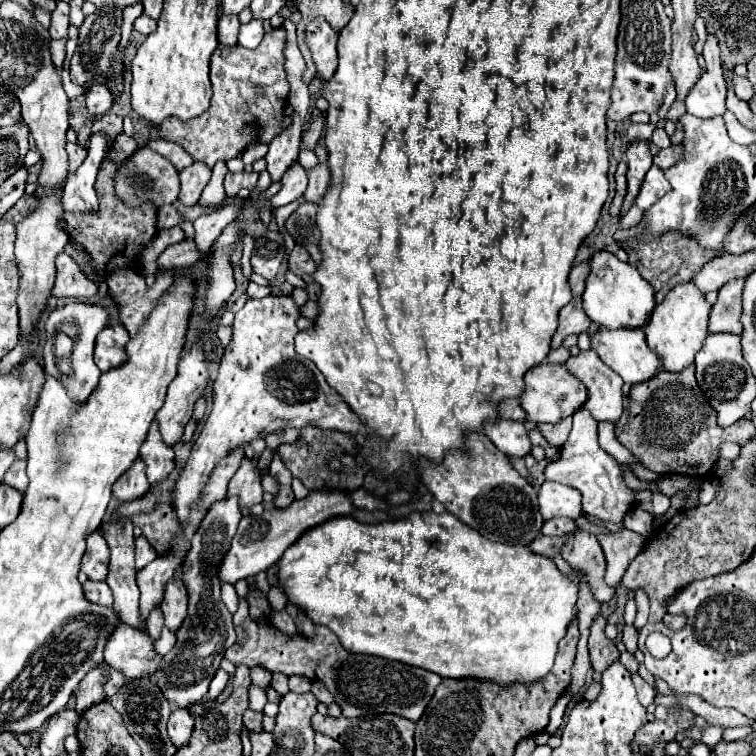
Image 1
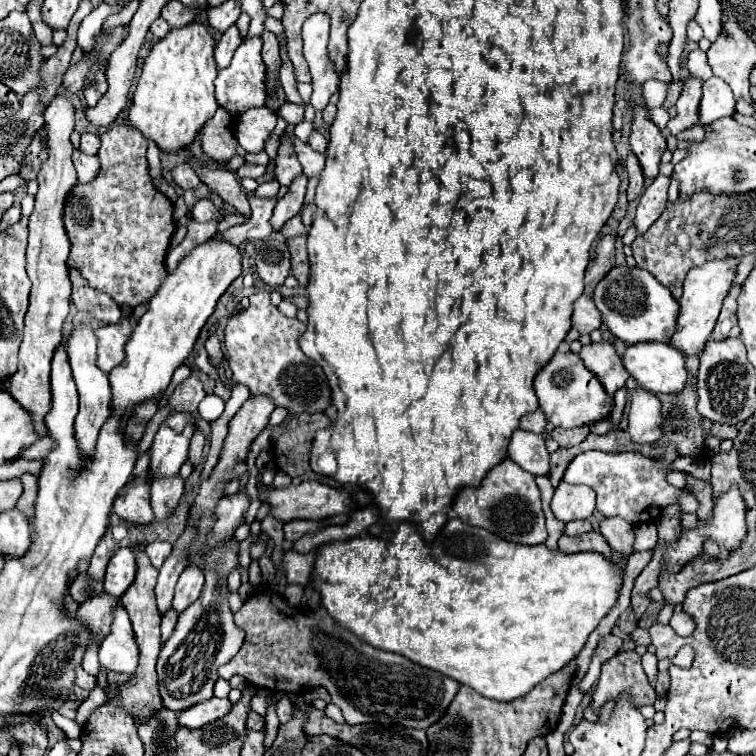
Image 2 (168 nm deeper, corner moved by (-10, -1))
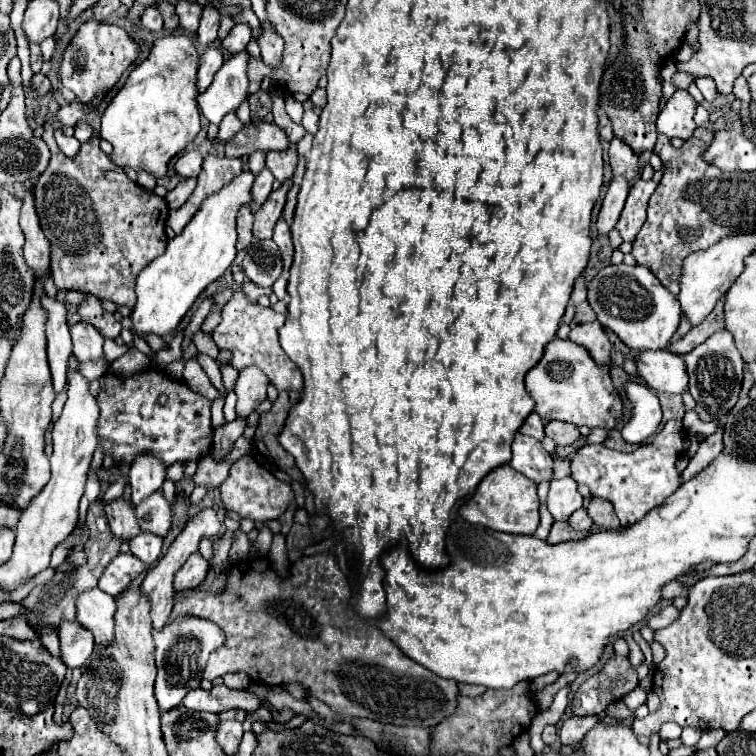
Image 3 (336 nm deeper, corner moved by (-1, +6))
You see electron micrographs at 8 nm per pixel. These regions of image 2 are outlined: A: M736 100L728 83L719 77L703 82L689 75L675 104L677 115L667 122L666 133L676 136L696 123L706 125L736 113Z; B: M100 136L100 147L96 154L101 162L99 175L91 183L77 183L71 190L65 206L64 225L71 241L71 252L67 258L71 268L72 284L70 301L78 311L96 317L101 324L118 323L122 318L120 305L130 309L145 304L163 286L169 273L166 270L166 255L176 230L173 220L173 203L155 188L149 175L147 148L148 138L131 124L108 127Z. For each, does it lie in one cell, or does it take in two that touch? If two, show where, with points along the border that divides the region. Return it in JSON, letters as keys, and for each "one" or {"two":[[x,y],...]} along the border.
{"A":{"two":[[703,82],[697,110],[698,122]]},"B":{"two":[[71,269],[74,267],[95,289],[106,292],[119,305]]}}

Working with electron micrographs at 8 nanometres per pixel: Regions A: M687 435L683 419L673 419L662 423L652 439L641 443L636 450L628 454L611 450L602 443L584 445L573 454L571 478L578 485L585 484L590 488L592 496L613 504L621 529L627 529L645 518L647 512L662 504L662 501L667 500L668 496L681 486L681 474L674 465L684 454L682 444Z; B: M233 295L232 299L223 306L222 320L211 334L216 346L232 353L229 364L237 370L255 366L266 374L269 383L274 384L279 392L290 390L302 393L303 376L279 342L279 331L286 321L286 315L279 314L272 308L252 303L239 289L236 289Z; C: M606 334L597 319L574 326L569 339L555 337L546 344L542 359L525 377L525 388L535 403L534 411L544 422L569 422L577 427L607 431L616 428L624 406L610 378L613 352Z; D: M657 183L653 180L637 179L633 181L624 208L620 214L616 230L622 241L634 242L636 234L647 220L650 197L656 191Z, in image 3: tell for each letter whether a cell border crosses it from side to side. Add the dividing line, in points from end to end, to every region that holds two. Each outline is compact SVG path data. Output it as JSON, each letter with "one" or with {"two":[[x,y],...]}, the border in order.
{"A":"one","B":"one","C":{"two":[[568,339],[579,343],[596,362],[601,364],[610,363]]},"D":"one"}

